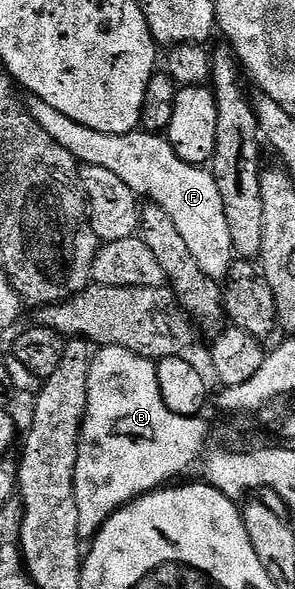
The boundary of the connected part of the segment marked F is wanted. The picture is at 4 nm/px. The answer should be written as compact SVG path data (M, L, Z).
M29 95L26 107L29 115L62 150L66 150L81 165L100 166L116 174L134 192L137 197L149 196L147 199L156 204L178 226L178 234L190 249L190 254L198 261L202 274L220 282L229 275L234 263L230 226L226 222L226 210L222 206L222 194L218 182L207 167L187 164L172 149L172 143L163 135L137 130L121 136L102 134L66 118L54 106L42 102L37 96Z

